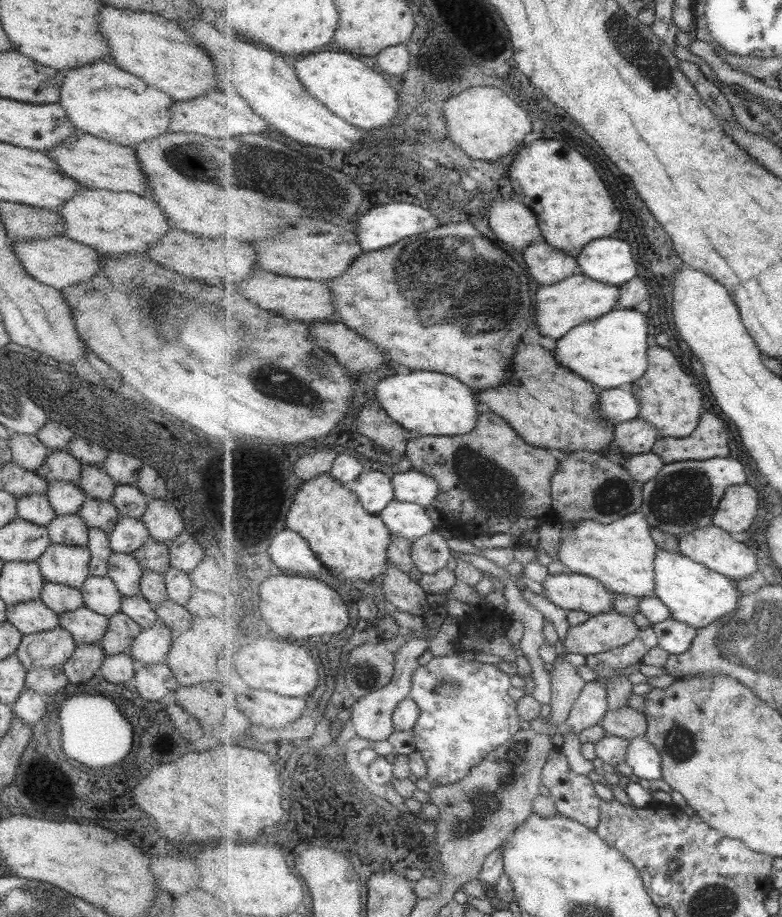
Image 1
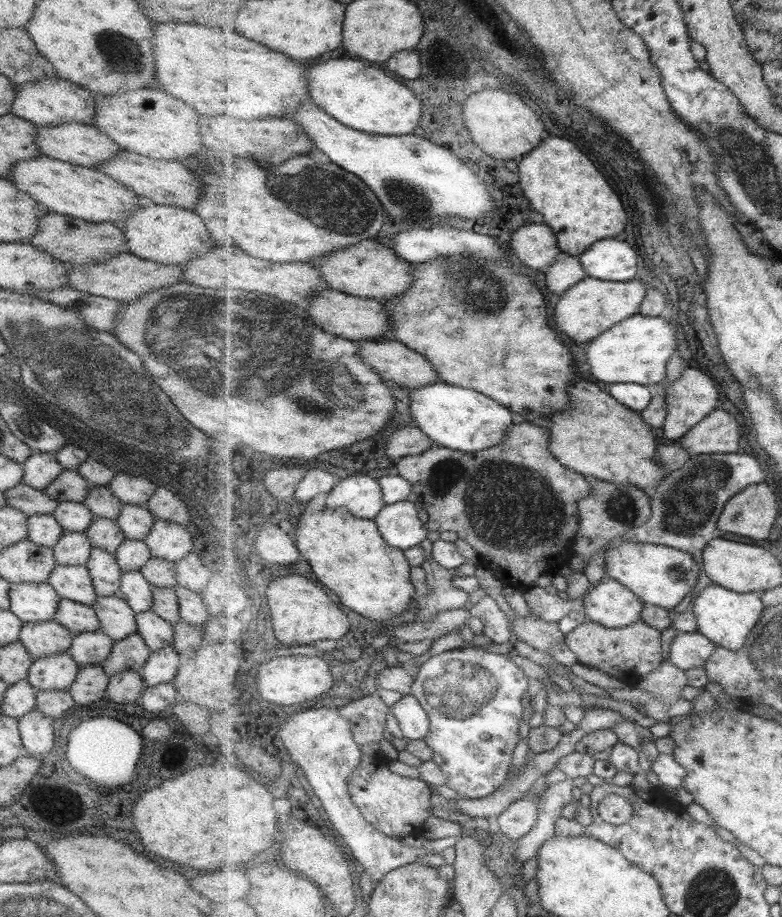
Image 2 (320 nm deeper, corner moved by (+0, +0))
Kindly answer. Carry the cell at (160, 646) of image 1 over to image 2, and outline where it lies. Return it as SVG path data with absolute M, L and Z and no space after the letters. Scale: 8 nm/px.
M172 646L149 652L145 664L138 671L144 686L155 686L165 681L171 681L179 666L177 656L177 652Z

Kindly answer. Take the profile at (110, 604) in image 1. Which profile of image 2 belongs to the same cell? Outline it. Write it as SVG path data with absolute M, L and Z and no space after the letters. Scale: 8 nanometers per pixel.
M119 595L97 597L91 608L100 623L100 631L114 642L124 640L136 632L135 613Z

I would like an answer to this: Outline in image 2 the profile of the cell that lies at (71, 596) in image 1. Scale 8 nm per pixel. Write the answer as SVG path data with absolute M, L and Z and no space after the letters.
M59 598L54 620L62 624L72 635L93 632L100 623L91 607Z

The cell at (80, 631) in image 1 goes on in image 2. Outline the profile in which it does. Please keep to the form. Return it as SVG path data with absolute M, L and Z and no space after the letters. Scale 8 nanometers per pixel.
M100 629L93 632L81 632L71 636L71 645L67 653L78 667L90 664L100 665L109 656L113 642Z

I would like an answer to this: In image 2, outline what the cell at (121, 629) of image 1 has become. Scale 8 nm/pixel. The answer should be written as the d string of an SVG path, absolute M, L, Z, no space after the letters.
M133 632L124 640L113 642L109 656L101 662L100 667L108 677L126 668L139 671L149 657L149 652L143 640Z

